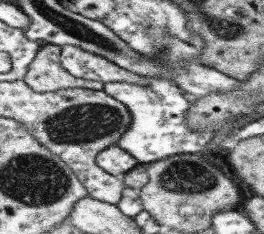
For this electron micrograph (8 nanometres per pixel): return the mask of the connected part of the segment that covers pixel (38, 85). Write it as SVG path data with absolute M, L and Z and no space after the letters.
M45 44L30 62L23 79L35 92L53 92L61 89L81 87L102 90L105 83L80 79L71 75L60 64L61 46Z

